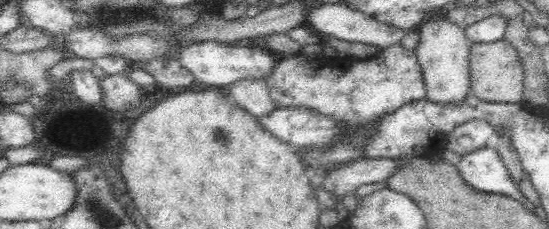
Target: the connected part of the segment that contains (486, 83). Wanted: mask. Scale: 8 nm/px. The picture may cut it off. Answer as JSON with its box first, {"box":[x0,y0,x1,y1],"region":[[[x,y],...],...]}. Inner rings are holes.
{"box":[469,39,523,103],"region":[[[504,39],[492,43],[474,42],[469,45],[470,93],[480,100],[495,103],[521,103],[523,68],[517,50]]]}

